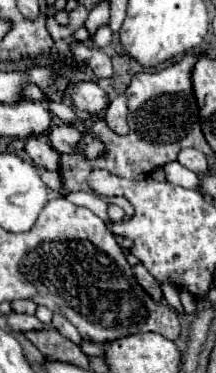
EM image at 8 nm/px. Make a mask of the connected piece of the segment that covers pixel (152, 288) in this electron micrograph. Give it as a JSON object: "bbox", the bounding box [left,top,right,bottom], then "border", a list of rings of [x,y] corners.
{"bbox":[133,263,163,301],"border":[[[139,263],[139,265],[135,265],[133,267],[133,273],[135,273],[135,277],[137,277],[137,281],[139,281],[139,285],[155,299],[155,301],[161,301],[161,297],[163,297],[163,293],[161,293],[161,287],[159,287],[159,281]]]}

